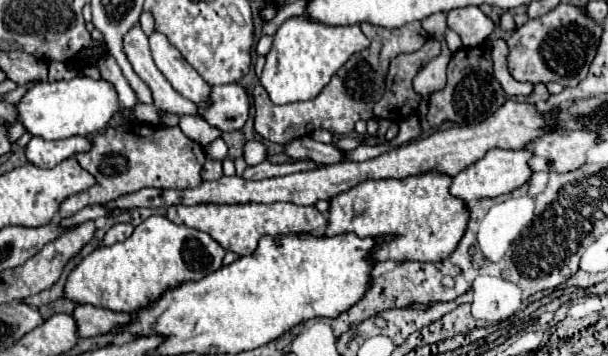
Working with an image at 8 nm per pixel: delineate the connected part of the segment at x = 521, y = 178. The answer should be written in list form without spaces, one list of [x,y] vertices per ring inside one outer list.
[[[493,149],[489,151],[483,159],[479,159],[477,163],[469,165],[465,171],[461,171],[459,175],[453,177],[451,183],[451,195],[455,195],[457,199],[463,199],[465,203],[471,199],[483,199],[483,197],[497,197],[503,193],[509,193],[521,185],[527,183],[531,169],[527,165],[527,161],[531,159],[531,151],[521,149],[521,151],[507,151],[507,149]]]

